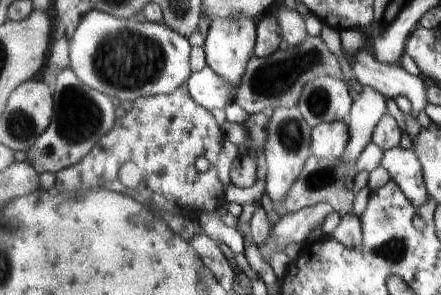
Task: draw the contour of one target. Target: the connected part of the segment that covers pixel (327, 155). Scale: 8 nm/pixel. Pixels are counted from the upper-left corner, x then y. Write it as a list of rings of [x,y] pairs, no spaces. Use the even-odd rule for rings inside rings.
[[[347,122],[319,124],[313,128],[313,156],[325,160],[341,160],[349,148],[349,138],[351,134]]]

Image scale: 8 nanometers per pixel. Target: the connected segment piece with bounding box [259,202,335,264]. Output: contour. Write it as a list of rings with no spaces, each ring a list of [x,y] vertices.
[[[325,202],[283,218],[279,224],[275,224],[269,242],[259,248],[261,256],[271,264],[271,256],[275,252],[283,252],[289,242],[307,242],[307,236],[317,230],[331,212],[335,212],[335,208]]]

